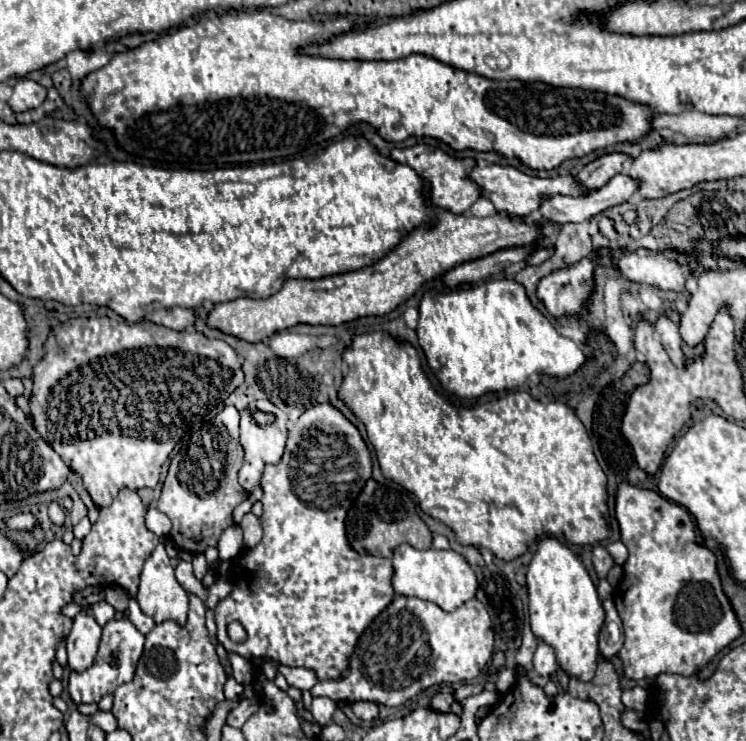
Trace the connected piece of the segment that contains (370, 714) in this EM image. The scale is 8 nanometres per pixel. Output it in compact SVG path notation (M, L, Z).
M353 703L353 713L363 721L373 721L379 715L379 707L375 703Z

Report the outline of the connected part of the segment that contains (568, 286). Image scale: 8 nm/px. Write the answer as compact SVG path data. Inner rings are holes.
M599 255L585 257L577 265L555 271L539 281L537 295L551 315L561 317L581 313L593 291L591 273L597 259Z

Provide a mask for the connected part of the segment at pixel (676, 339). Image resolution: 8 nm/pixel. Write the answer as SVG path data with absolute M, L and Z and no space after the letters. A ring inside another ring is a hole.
M663 313L663 315L659 315L657 321L655 321L655 329L657 329L657 333L659 333L659 337L661 337L661 343L663 343L665 351L669 353L669 357L675 361L675 365L683 367L683 361L685 361L685 355L683 355L683 351L681 351L683 339L681 339L681 335L679 335L679 331L677 331L677 325Z

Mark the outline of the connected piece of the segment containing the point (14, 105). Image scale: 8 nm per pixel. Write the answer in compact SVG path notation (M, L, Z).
M19 79L13 87L13 95L7 101L13 111L27 111L39 107L47 97L47 89L33 79Z

